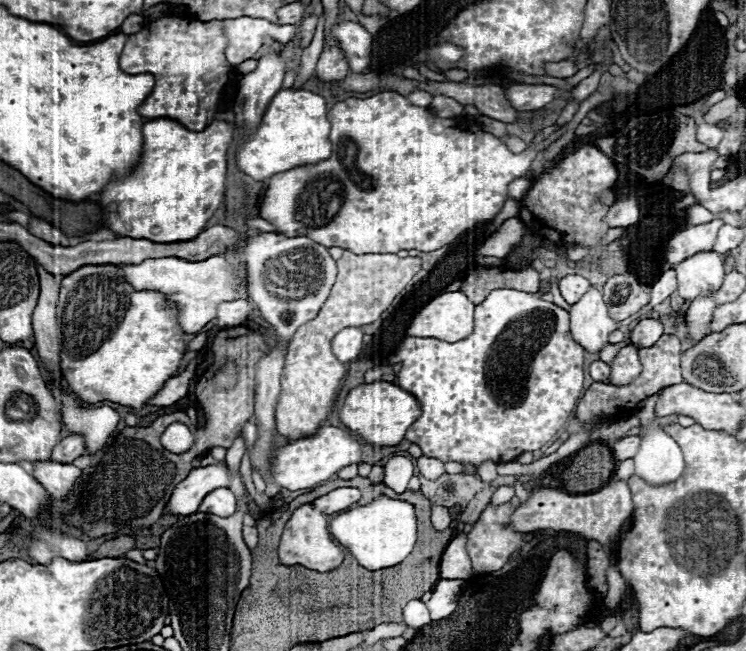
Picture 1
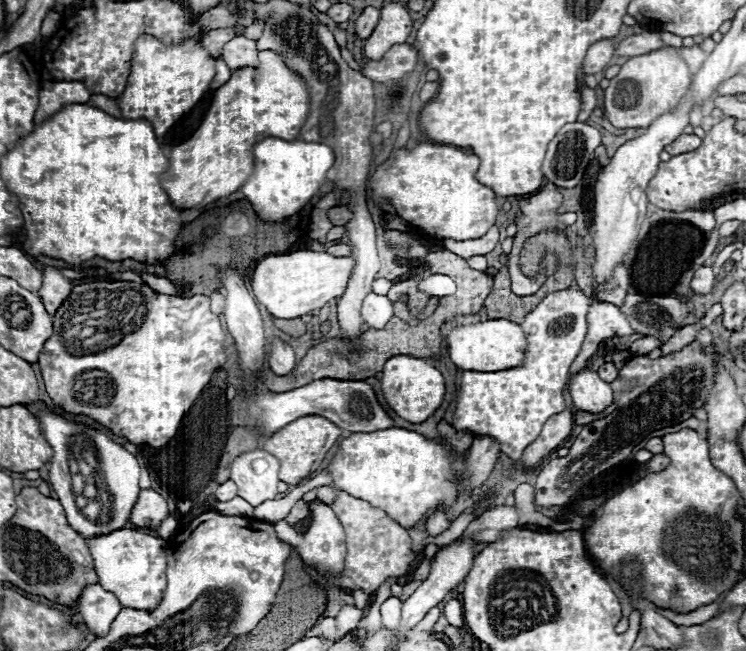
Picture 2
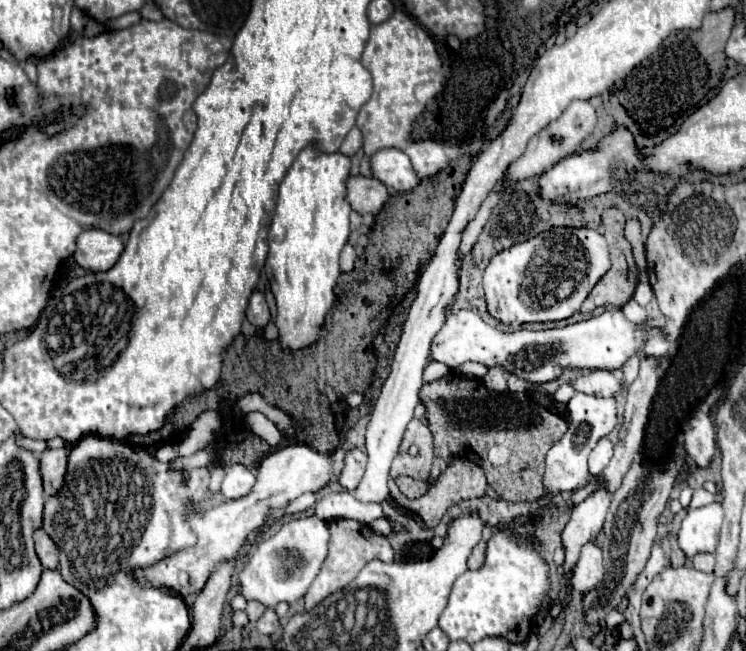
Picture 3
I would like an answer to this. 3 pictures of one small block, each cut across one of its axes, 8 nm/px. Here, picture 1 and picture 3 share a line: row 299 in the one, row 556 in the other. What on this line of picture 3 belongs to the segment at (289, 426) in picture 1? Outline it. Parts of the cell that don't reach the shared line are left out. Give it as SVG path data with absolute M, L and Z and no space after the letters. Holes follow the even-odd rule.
M334 520L334 522L330 522L330 534L332 534L332 538L330 538L328 558L326 558L320 574L312 582L310 590L304 596L306 610L312 610L326 596L330 596L332 592L342 590L346 584L350 584L368 562L372 562L372 560L394 562L394 548L390 546L388 538L374 534L374 530L368 524L360 524L356 520Z

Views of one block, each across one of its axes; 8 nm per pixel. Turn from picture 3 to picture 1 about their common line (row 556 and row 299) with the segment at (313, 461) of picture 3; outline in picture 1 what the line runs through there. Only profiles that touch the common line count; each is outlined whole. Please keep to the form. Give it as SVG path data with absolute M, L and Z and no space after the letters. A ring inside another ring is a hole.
M176 256L164 258L148 258L140 264L118 264L124 280L134 290L154 290L164 294L164 298L176 304L180 328L186 334L198 334L210 320L216 318L216 308L222 300L236 300L238 298L238 274L236 270L222 258L210 256L200 262L188 262Z

